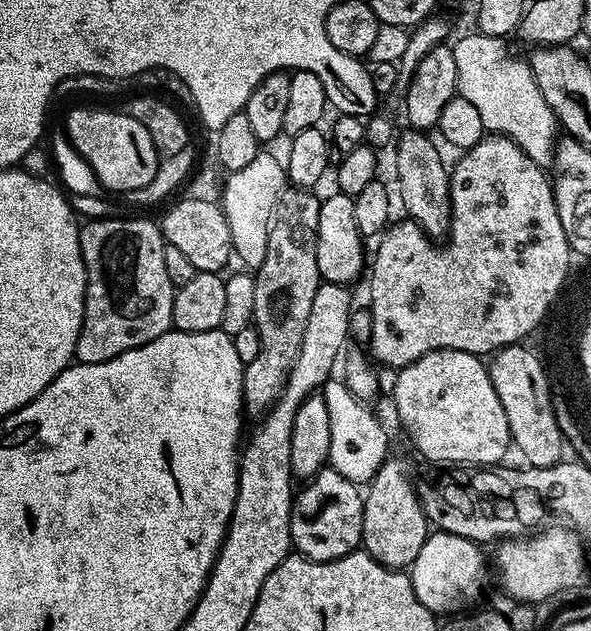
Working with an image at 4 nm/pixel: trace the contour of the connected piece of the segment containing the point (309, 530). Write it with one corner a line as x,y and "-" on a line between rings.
330,466
320,468
316,476
302,485
303,488
294,493
291,502
291,542
292,545
308,560
336,560
349,555
360,547
363,539
363,498
360,485
346,480
342,474

